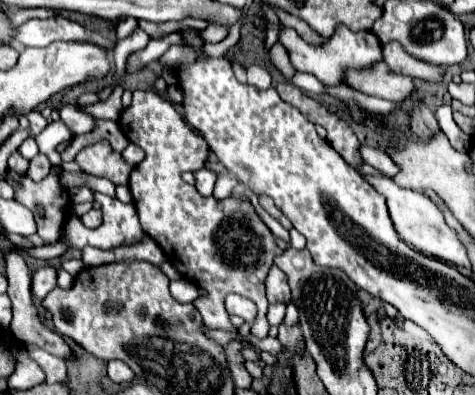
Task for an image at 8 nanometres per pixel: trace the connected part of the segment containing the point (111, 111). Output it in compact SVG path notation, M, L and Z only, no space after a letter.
M116 87L111 96L104 102L98 102L90 106L77 105L81 111L90 113L93 117L99 119L109 119L118 122L123 111L121 97L123 89Z

